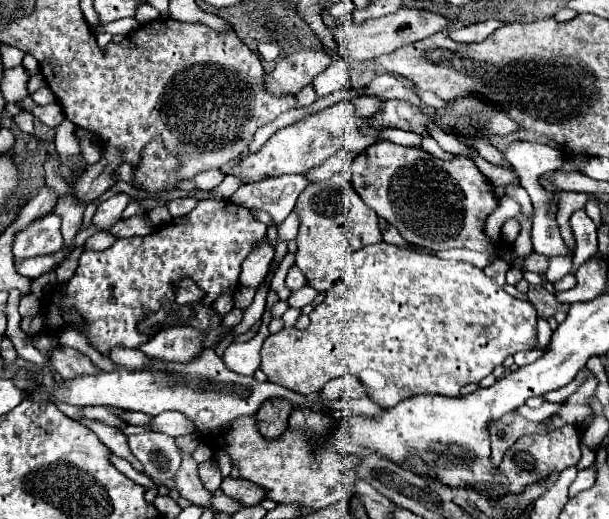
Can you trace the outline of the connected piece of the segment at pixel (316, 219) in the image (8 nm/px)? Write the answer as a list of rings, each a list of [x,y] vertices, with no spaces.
[[[341,174],[319,184],[309,184],[297,200],[297,212],[301,226],[297,234],[295,264],[303,270],[307,284],[319,292],[325,292],[339,280],[347,280],[355,274],[355,250],[383,240],[377,214],[359,198],[351,182]]]

